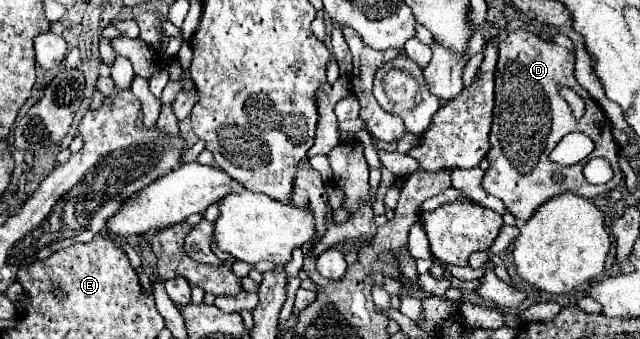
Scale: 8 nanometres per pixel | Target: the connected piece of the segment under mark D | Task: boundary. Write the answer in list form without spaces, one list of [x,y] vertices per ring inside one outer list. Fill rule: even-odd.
[[[517,30],[507,34],[499,44],[499,58],[497,58],[497,72],[495,72],[495,110],[493,110],[493,128],[491,128],[491,150],[487,152],[489,158],[489,170],[483,178],[483,188],[499,198],[507,210],[521,222],[527,222],[541,204],[549,202],[551,198],[575,192],[583,198],[595,198],[599,194],[607,194],[613,190],[621,178],[623,172],[617,162],[619,148],[611,136],[611,124],[595,104],[595,100],[583,90],[575,76],[575,54],[555,42],[547,42],[527,30]],[[561,86],[573,88],[585,102],[585,114],[575,120],[571,116],[569,104],[559,94]],[[567,132],[583,132],[593,142],[595,148],[589,158],[583,162],[563,168],[553,162],[549,162],[547,154],[557,146],[557,142]],[[601,156],[609,160],[613,168],[613,178],[607,184],[593,186],[583,176],[583,166],[595,158]]]

